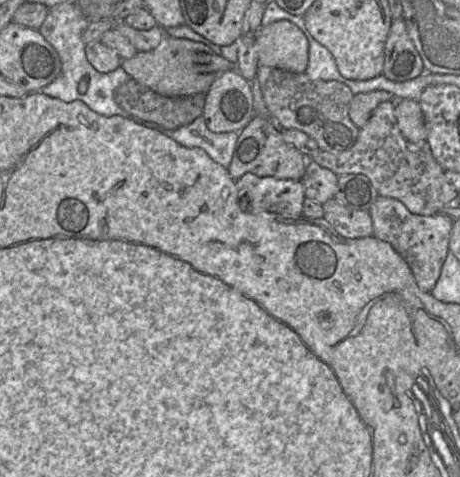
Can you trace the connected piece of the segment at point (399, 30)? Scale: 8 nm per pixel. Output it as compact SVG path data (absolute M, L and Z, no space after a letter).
M403 18L392 21L385 43L383 75L394 82L405 82L425 73L422 58L407 32Z

